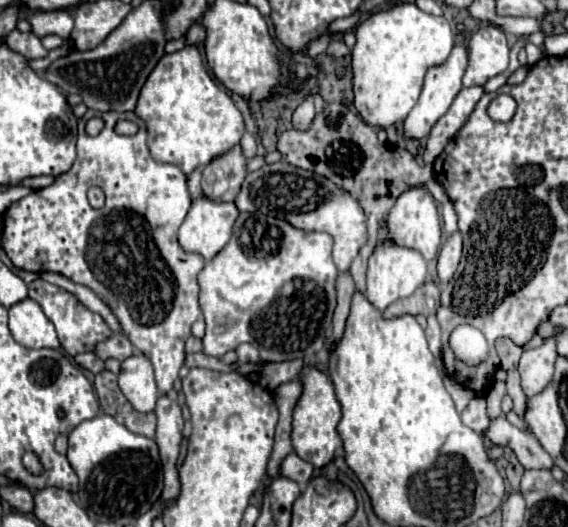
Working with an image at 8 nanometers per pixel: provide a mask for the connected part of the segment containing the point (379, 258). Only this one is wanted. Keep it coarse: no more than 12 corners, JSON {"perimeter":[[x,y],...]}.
{"perimeter":[[386,240],[370,256],[368,302],[384,312],[426,280],[416,250]]}

